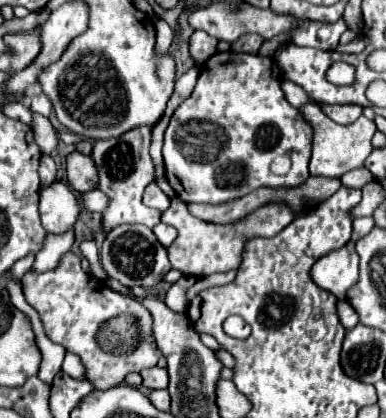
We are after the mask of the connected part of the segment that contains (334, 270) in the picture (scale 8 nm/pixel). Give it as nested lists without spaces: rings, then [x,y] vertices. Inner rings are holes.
[[[349,241],[345,247],[319,259],[311,269],[311,277],[321,289],[333,293],[337,299],[345,299],[347,289],[357,281],[357,267],[359,257],[355,243]]]

